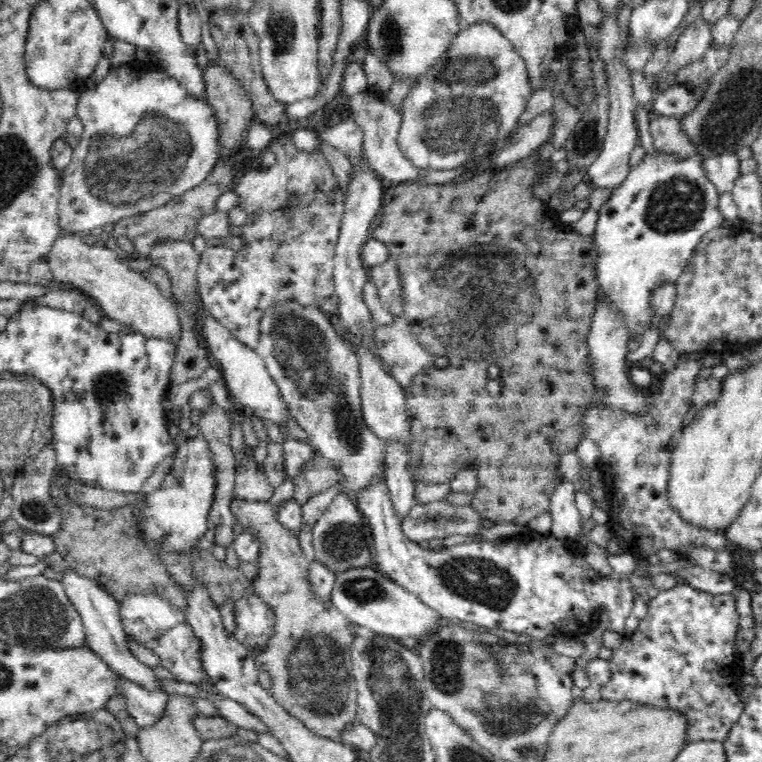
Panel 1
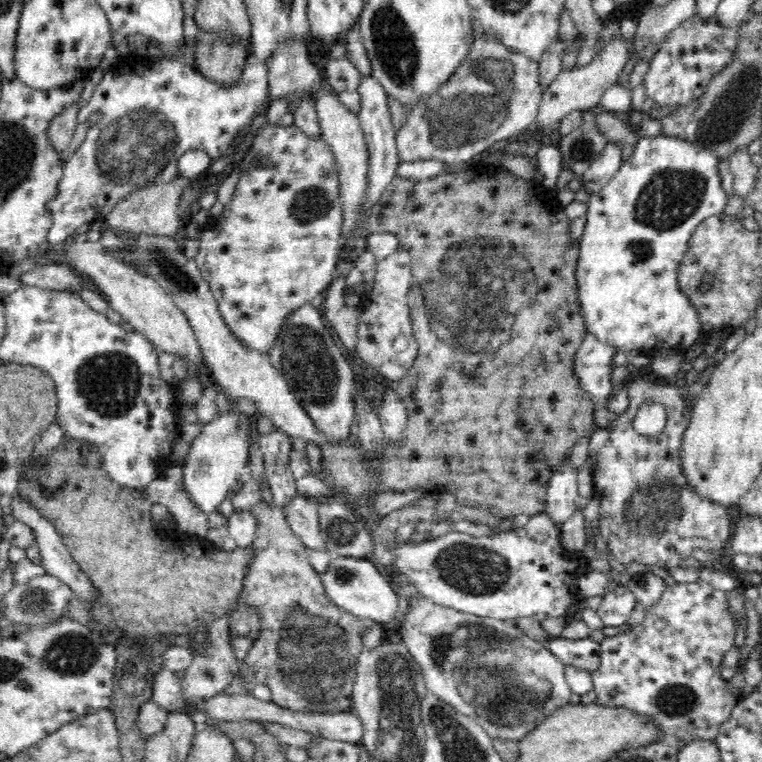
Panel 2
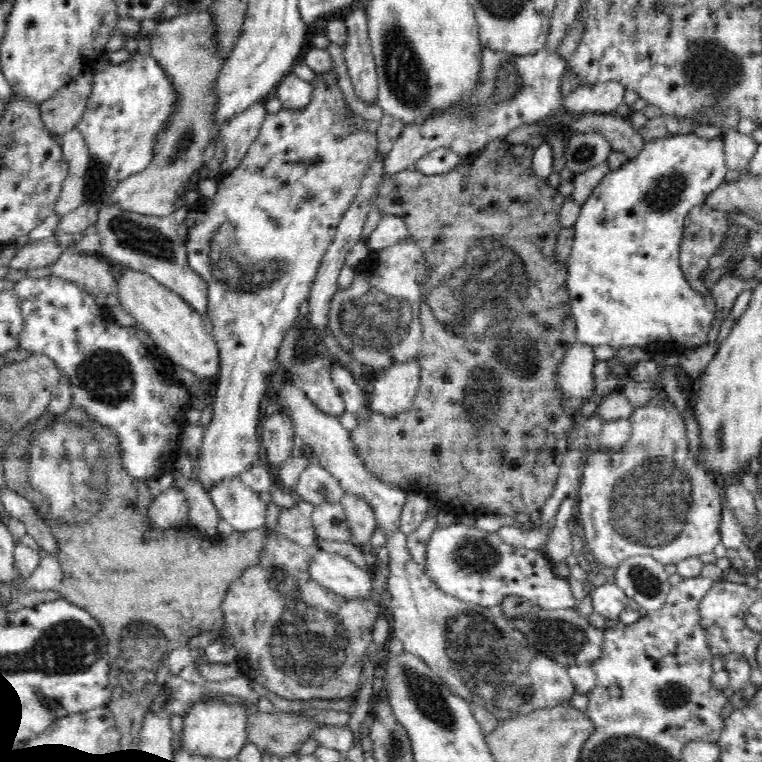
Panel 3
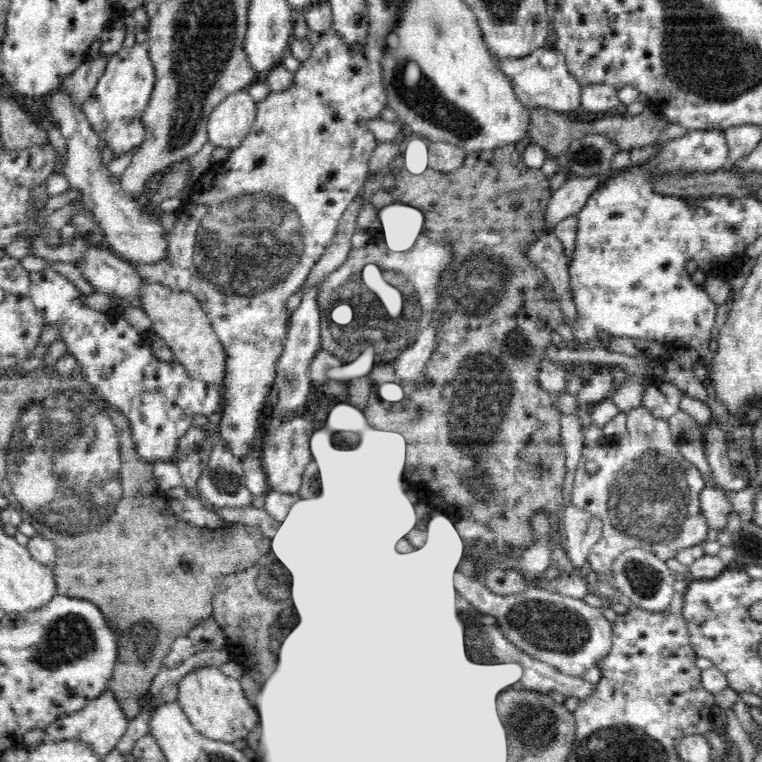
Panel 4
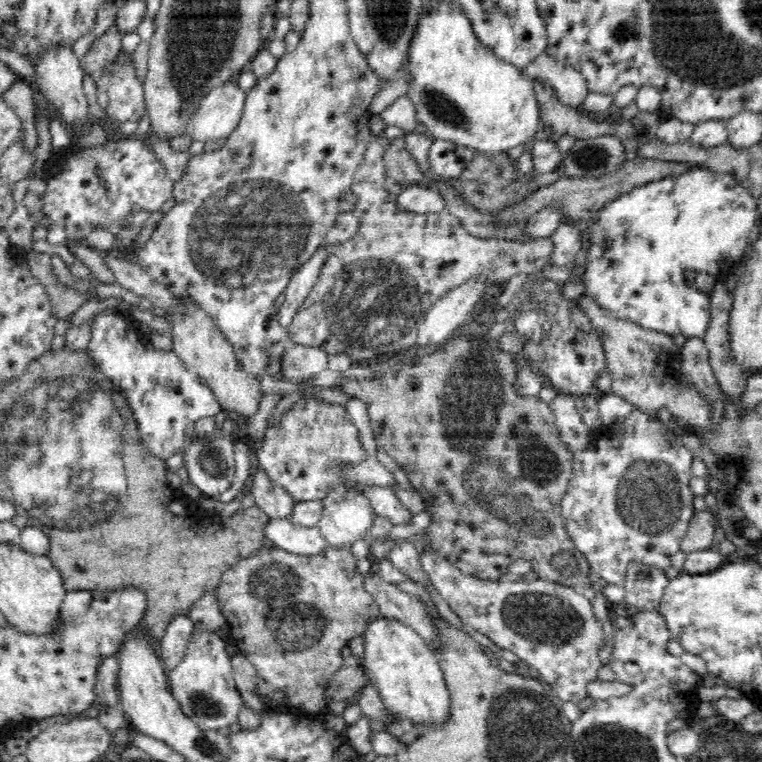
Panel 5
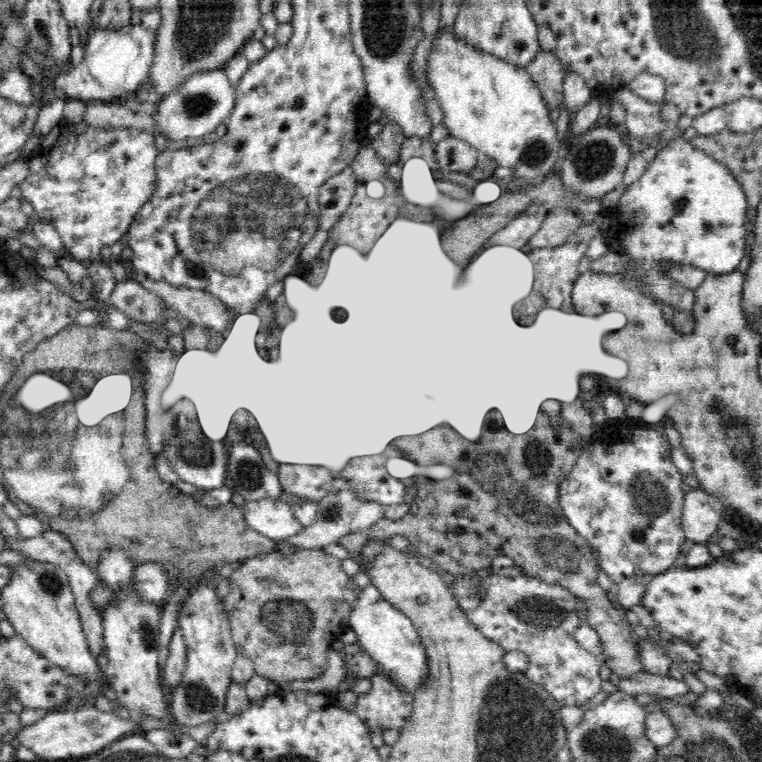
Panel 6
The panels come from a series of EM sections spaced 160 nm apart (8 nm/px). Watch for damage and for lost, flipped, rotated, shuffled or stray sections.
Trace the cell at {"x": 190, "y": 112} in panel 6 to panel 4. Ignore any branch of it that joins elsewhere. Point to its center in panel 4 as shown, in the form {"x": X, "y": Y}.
{"x": 234, "y": 119}

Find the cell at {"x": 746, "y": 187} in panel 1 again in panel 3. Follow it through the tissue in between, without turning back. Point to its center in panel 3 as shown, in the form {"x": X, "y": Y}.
{"x": 739, "y": 148}

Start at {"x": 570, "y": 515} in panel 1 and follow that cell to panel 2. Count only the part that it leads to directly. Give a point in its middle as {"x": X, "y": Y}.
{"x": 564, "y": 489}

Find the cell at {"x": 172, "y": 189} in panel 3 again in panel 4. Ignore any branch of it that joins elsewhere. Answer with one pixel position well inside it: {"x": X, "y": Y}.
{"x": 196, "y": 41}

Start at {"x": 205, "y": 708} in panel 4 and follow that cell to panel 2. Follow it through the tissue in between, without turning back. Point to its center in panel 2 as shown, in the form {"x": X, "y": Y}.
{"x": 212, "y": 760}

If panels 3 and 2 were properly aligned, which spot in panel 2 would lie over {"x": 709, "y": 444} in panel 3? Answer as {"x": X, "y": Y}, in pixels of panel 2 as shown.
{"x": 709, "y": 444}

